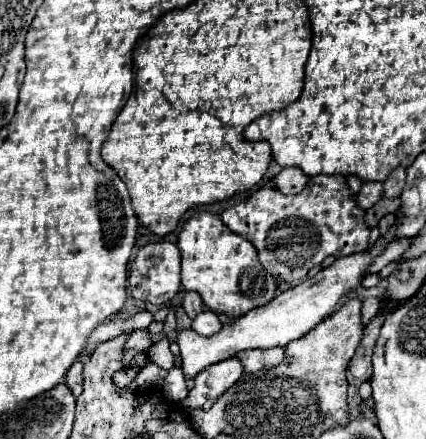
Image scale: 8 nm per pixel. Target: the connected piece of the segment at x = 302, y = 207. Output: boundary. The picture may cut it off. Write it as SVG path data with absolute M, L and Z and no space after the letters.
M315 176L309 178L309 184L295 196L281 194L271 182L261 186L257 192L253 192L247 200L227 208L221 214L221 220L233 230L235 234L247 238L259 252L259 262L275 276L277 284L291 284L301 282L307 278L307 272L321 264L327 256L343 258L347 254L363 252L369 244L369 228L363 220L363 210L357 208L355 194L347 186L347 178L341 182L341 178L335 178L335 186L331 186L331 180L327 176Z

